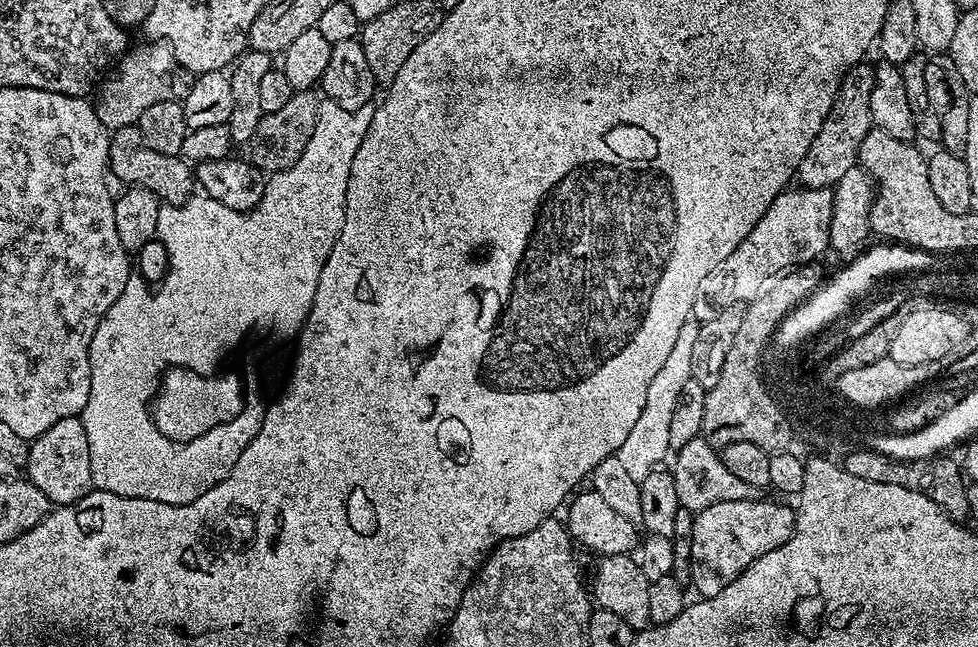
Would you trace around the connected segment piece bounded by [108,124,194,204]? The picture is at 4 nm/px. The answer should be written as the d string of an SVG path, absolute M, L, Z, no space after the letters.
M136 124L122 126L109 135L108 167L118 174L121 185L150 190L164 204L180 204L194 192L194 172L189 161L150 150L150 146L146 146L146 138L142 138L142 130Z

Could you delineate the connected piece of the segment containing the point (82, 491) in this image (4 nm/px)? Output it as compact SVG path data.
M79 416L62 418L62 422L54 422L46 434L31 441L28 445L28 462L26 479L54 506L78 502L90 491L92 475L90 474L90 442L86 442L86 430Z

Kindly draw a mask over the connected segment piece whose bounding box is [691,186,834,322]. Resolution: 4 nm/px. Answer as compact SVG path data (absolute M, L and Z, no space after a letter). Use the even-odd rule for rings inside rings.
M792 186L780 192L778 198L774 198L774 202L770 202L766 214L762 214L758 226L754 226L754 230L750 230L750 234L746 234L746 238L742 238L742 242L736 247L734 254L730 254L730 258L726 258L723 266L710 270L710 274L706 274L706 278L702 278L702 283L698 285L698 294L694 298L691 319L703 322L710 318L718 318L718 314L722 310L735 304L747 305L755 300L777 276L791 272L793 268L819 261L819 256L823 252L829 251L828 232L832 229L833 210L832 188Z

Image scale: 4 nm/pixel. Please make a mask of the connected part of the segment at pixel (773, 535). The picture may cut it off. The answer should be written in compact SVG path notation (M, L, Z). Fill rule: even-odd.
M739 500L714 502L706 510L695 513L693 522L692 583L701 597L722 594L742 570L746 570L762 554L778 550L796 529L796 508L776 500Z

